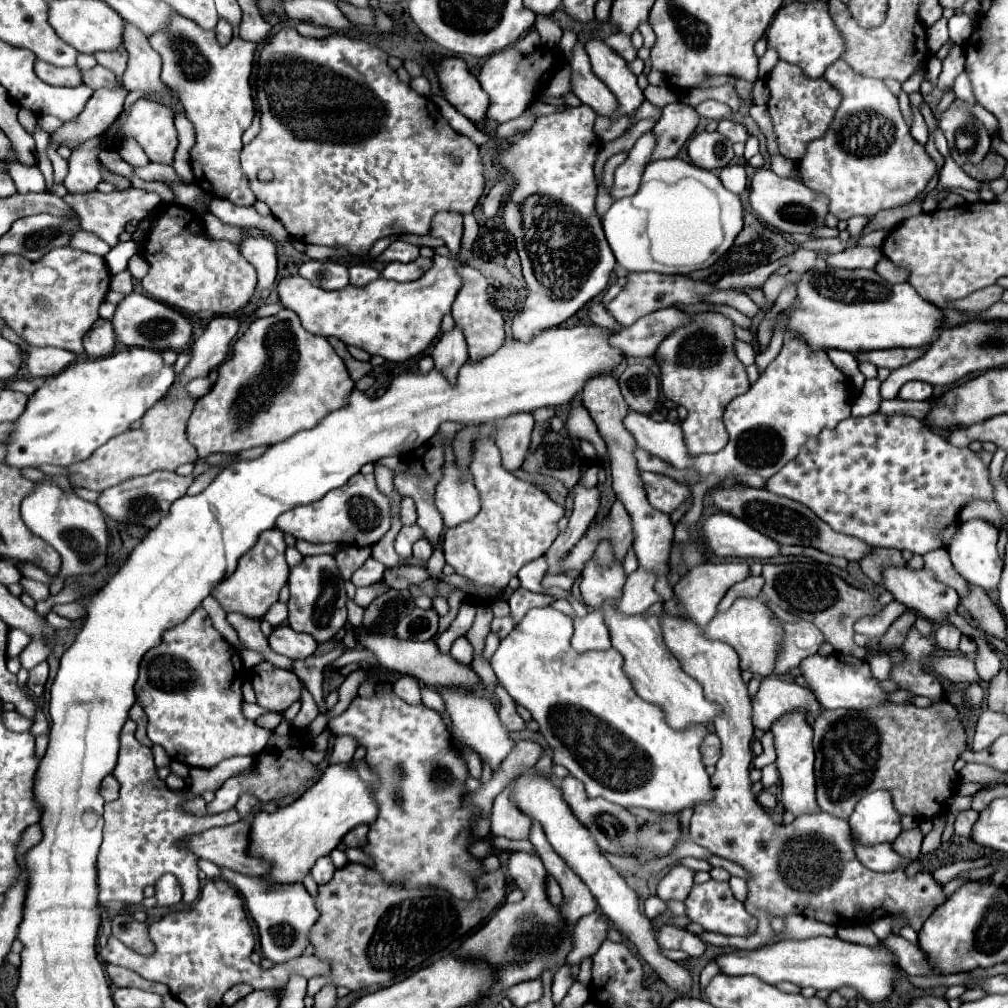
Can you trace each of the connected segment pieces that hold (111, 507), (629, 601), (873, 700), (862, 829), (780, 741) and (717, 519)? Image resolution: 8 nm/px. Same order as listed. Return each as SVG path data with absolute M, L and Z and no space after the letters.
M153 471L153 475L133 477L133 479L127 479L125 483L105 489L95 503L113 521L153 529L153 527L157 527L161 517L165 517L169 513L171 503L187 493L187 487L191 483L193 483L193 477L181 477L181 475L169 473L169 471Z
M639 567L637 571L633 571L627 577L623 595L621 595L621 599L617 599L615 609L621 611L623 615L645 613L653 603L661 601L661 597L655 593L653 585L655 585L655 575Z
M811 655L807 659L801 661L799 665L801 675L805 677L809 689L813 691L813 695L819 699L819 703L825 709L867 709L867 707L875 707L881 701L887 701L887 693L881 691L879 681L871 675L869 663L855 659L851 655Z
M885 789L863 795L849 817L849 825L857 841L863 845L893 843L903 829L901 815L893 807L893 799Z
M797 711L791 715L785 715L779 723L773 725L775 735L775 749L777 749L777 769L781 775L781 803L787 811L791 811L795 817L805 813L819 813L817 799L815 799L815 773L813 773L813 729L805 721L805 713Z
M715 513L703 523L703 537L707 547L717 557L743 557L743 559L769 559L779 555L779 543L761 535L745 521L729 515Z

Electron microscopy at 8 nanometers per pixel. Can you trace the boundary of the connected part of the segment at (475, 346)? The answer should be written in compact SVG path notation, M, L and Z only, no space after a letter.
M461 269L459 271L463 277L463 287L453 303L453 319L455 325L463 331L467 347L469 347L469 359L471 361L481 361L487 355L491 355L493 351L497 351L501 347L501 343L505 341L505 331L503 331L503 317L501 311L495 309L489 301L487 295L487 281L481 275L481 271L477 269Z

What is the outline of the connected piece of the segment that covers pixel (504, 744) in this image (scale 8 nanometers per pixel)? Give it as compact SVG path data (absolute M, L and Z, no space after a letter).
M441 689L441 697L447 705L447 713L453 721L453 739L457 743L461 743L467 749L477 751L483 761L489 761L491 769L497 771L501 761L507 757L507 753L513 749L515 741L509 739L509 731L505 729L505 725L499 719L497 707L483 697L477 697L475 693L469 691L461 691L461 689Z

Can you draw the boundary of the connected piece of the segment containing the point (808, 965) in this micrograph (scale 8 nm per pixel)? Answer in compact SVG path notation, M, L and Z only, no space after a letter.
M839 937L781 941L757 951L723 953L717 957L717 963L721 965L721 971L725 975L757 975L769 985L791 981L799 987L813 987L817 991L837 991L841 987L853 987L869 1003L885 1001L893 993L899 971L895 955L883 943L867 947L841 941Z

